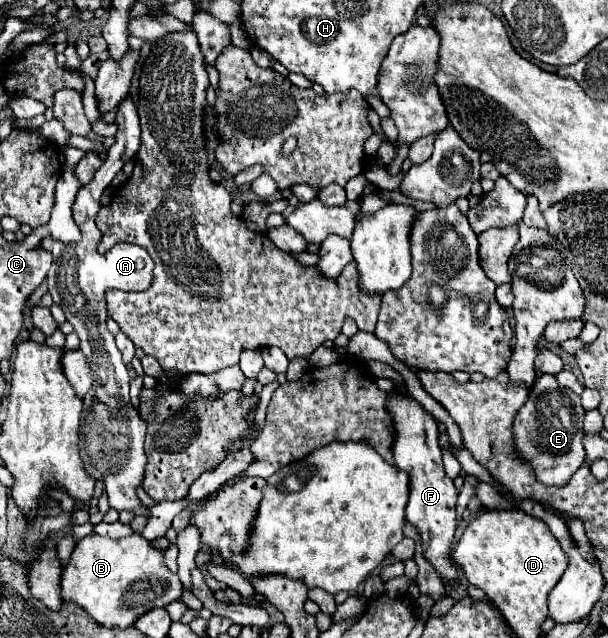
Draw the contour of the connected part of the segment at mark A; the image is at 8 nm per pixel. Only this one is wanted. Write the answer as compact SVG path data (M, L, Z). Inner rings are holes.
M127 95L123 97L123 101L119 103L117 107L117 135L115 135L115 143L109 147L107 151L107 159L103 161L103 165L99 167L99 171L95 173L93 181L89 185L83 185L77 193L77 199L73 203L73 219L81 231L81 241L79 243L71 243L71 245L65 245L65 243L59 243L55 239L49 239L45 237L41 241L41 249L49 251L53 255L53 265L47 273L47 285L49 285L49 293L53 297L53 301L63 309L67 321L73 325L75 333L79 335L79 341L81 341L81 351L85 353L87 357L87 363L89 367L93 369L93 389L89 389L89 393L85 395L83 399L83 411L81 411L81 437L79 437L79 453L81 453L81 459L83 459L83 465L85 465L85 471L95 477L97 481L103 481L105 485L105 491L107 491L107 497L109 497L109 505L115 509L115 511L129 511L131 515L143 515L149 519L149 509L141 503L141 499L137 497L137 487L141 485L143 481L143 473L145 473L145 465L147 465L147 455L143 451L143 439L145 439L145 429L147 429L147 423L141 419L139 411L131 407L131 401L129 401L129 373L127 373L127 367L125 363L121 361L121 353L115 345L115 337L109 333L105 321L107 321L107 309L105 309L105 291L107 289L137 289L137 291L145 291L149 285L151 285L151 275L153 275L153 259L149 257L149 253L145 249L141 249L139 245L131 245L131 243L119 243L115 247L111 247L107 253L97 253L97 243L101 241L101 231L97 229L95 225L95 215L97 211L101 209L101 195L103 191L109 187L111 179L123 169L123 163L125 161L131 161L139 149L139 135L141 135L141 129L139 129L139 115L137 115L137 109L135 109L135 103L133 99Z

